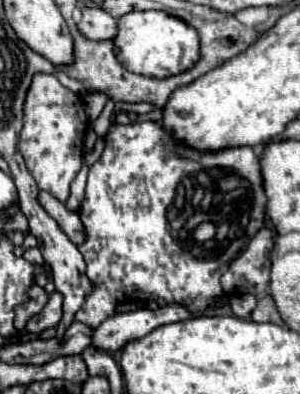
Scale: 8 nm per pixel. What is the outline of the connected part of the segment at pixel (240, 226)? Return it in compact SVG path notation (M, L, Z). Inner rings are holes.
M135 121L129 125L111 125L109 133L105 137L105 149L101 153L101 159L95 165L91 165L91 169L89 169L87 191L85 191L81 211L79 211L81 223L85 227L85 243L79 245L79 251L85 259L87 277L93 283L93 291L85 297L83 307L75 313L75 321L95 327L101 321L105 321L107 317L115 315L117 305L125 299L155 299L155 301L159 301L159 305L167 305L167 303L175 301L175 303L187 305L187 309L191 309L191 313L201 315L205 311L205 307L209 307L211 301L215 301L215 297L223 295L219 279L227 271L227 265L247 247L251 237L263 225L265 203L267 203L267 199L265 199L265 193L261 187L259 157L255 155L253 147L227 147L227 149L219 149L219 151L197 151L193 147L187 147L183 141L175 139L169 131L165 131L163 123L159 123L159 121Z

